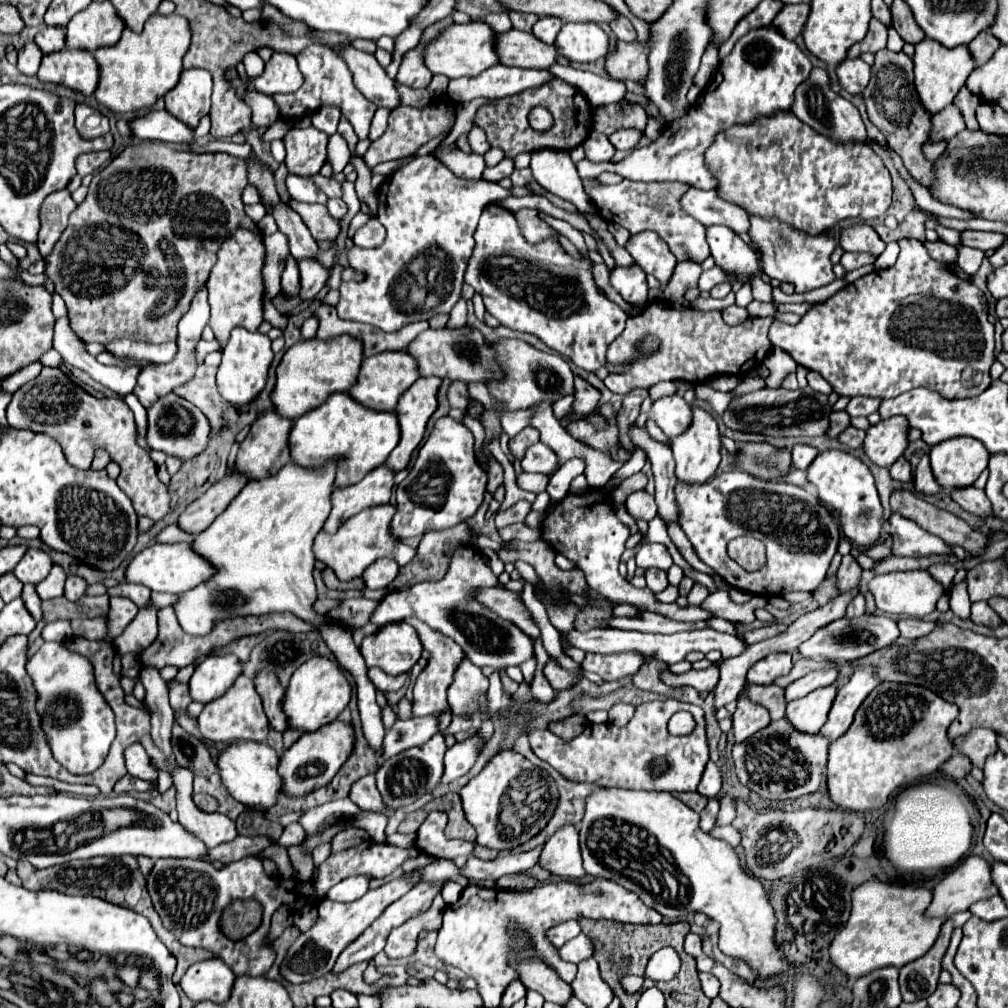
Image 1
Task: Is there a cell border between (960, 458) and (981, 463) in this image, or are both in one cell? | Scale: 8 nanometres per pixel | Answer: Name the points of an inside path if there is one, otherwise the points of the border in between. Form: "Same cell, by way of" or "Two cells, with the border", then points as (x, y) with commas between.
Same cell, by way of (969, 469)

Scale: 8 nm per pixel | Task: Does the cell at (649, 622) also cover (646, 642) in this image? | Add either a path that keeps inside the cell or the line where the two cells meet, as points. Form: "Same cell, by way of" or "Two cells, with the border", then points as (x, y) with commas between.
Two cells, with the border (611, 628), (618, 628), (623, 630), (636, 630), (655, 634), (674, 634), (677, 632), (687, 630), (703, 629), (705, 627)

